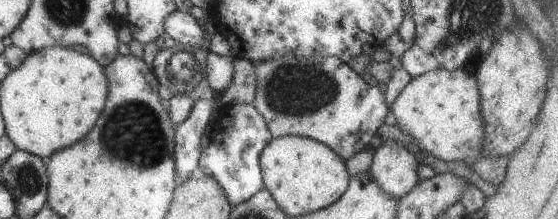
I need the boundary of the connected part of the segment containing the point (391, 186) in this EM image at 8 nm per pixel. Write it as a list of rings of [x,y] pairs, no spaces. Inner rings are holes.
[[[398,140],[375,144],[368,172],[382,191],[396,199],[401,198],[420,181],[416,171],[416,157]]]

